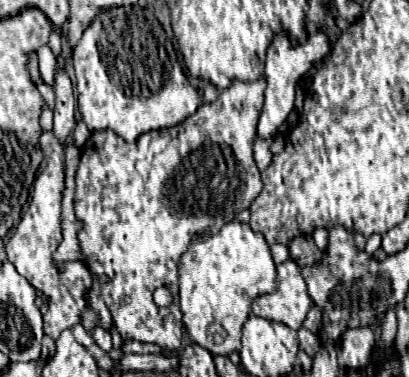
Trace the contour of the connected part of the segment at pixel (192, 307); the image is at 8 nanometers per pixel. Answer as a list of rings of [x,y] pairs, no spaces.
[[[232,220],[220,228],[216,234],[208,234],[204,238],[196,236],[188,246],[186,254],[178,262],[180,272],[180,310],[184,314],[184,326],[190,338],[206,348],[208,352],[228,356],[230,352],[240,348],[242,326],[250,314],[250,304],[256,296],[268,294],[276,290],[276,264],[270,254],[270,246],[266,244],[260,232],[254,232],[250,224]]]

